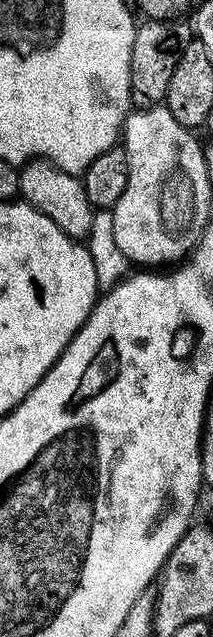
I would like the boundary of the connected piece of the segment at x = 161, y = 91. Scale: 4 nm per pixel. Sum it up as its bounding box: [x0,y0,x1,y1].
[131,20,193,109]

